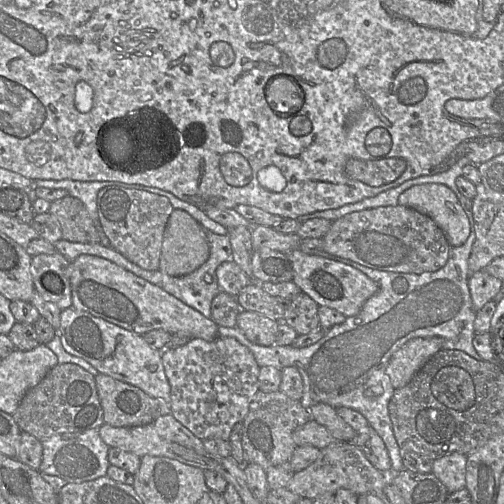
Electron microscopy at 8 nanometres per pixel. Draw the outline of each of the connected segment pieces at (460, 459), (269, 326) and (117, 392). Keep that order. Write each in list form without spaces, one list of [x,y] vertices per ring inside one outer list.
[[[454,452],[433,460],[433,473],[445,485],[448,494],[466,486],[467,455]]]
[[[240,310],[237,325],[248,340],[260,346],[275,345],[279,322],[262,314]]]
[[[102,373],[95,380],[104,422],[113,427],[144,426],[170,414],[168,402],[151,397],[138,387]]]

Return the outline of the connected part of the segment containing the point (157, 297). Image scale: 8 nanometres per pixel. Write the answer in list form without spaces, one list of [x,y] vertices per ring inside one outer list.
[[[80,255],[69,265],[72,307],[88,314],[104,319],[121,328],[143,335],[151,330],[163,330],[170,334],[186,333],[192,338],[213,340],[219,335],[218,325],[206,318],[194,308],[186,305],[176,297],[117,264],[94,255]]]

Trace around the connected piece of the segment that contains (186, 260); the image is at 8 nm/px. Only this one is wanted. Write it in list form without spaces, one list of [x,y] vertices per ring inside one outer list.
[[[174,209],[167,222],[159,270],[170,276],[194,272],[209,258],[206,230],[189,213]]]

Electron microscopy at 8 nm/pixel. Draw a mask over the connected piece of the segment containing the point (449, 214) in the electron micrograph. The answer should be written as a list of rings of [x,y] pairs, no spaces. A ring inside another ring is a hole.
[[[445,184],[414,185],[399,196],[398,204],[430,217],[443,231],[451,247],[463,245],[470,235],[470,223],[467,214],[454,192]]]

